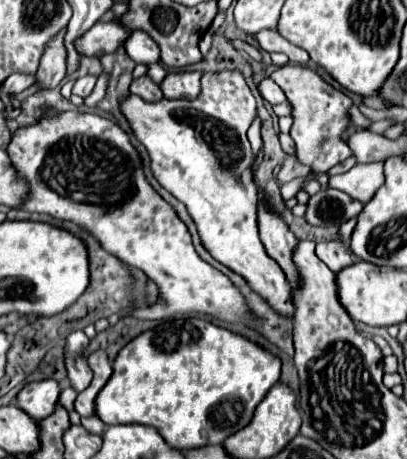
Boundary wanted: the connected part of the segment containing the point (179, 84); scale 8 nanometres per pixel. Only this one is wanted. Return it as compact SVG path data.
M170 72L160 84L164 98L196 98L200 94L200 76L200 72Z

